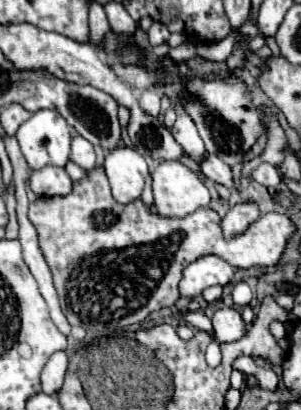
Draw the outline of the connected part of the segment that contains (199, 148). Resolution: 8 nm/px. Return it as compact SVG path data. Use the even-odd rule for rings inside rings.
M179 111L177 121L171 127L171 133L173 133L175 141L183 147L185 155L191 157L197 165L201 165L207 151L205 151L205 145L203 145L199 133L197 133L197 127L195 127L193 119L185 111Z

